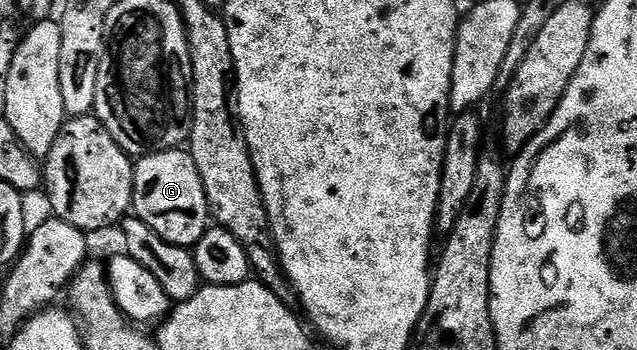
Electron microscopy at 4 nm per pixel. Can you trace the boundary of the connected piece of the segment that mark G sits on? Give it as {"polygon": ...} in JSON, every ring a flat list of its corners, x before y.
{"polygon":[[189,150,157,151,137,160,132,211,172,245,193,249,202,240,212,226,212,212,196,161]]}

